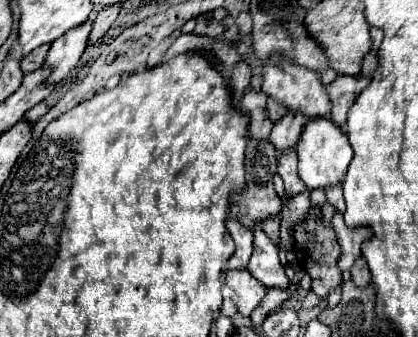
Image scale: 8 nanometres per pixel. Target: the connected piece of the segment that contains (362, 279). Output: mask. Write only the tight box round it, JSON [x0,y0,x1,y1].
[351,259,371,287]

